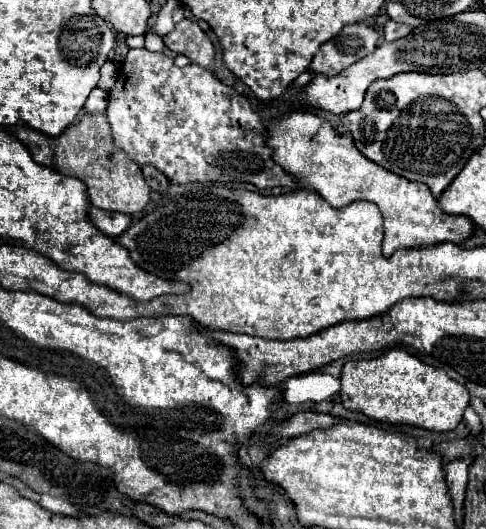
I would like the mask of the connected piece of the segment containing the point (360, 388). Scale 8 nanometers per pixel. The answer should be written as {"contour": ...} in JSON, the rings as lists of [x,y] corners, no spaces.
{"contour":[[[392,348],[370,360],[348,360],[342,368],[340,398],[344,408],[390,424],[412,424],[434,432],[450,432],[468,406],[468,390],[444,370],[424,364],[404,348]]]}

